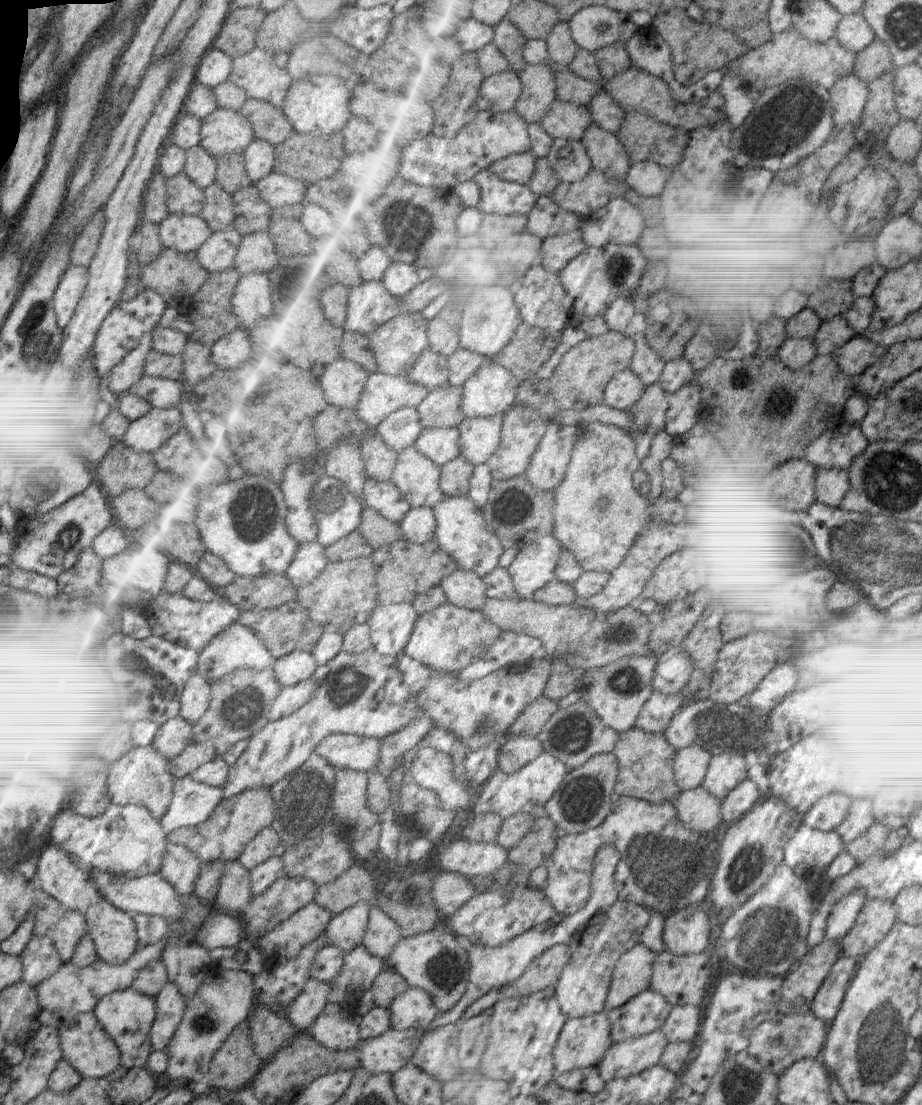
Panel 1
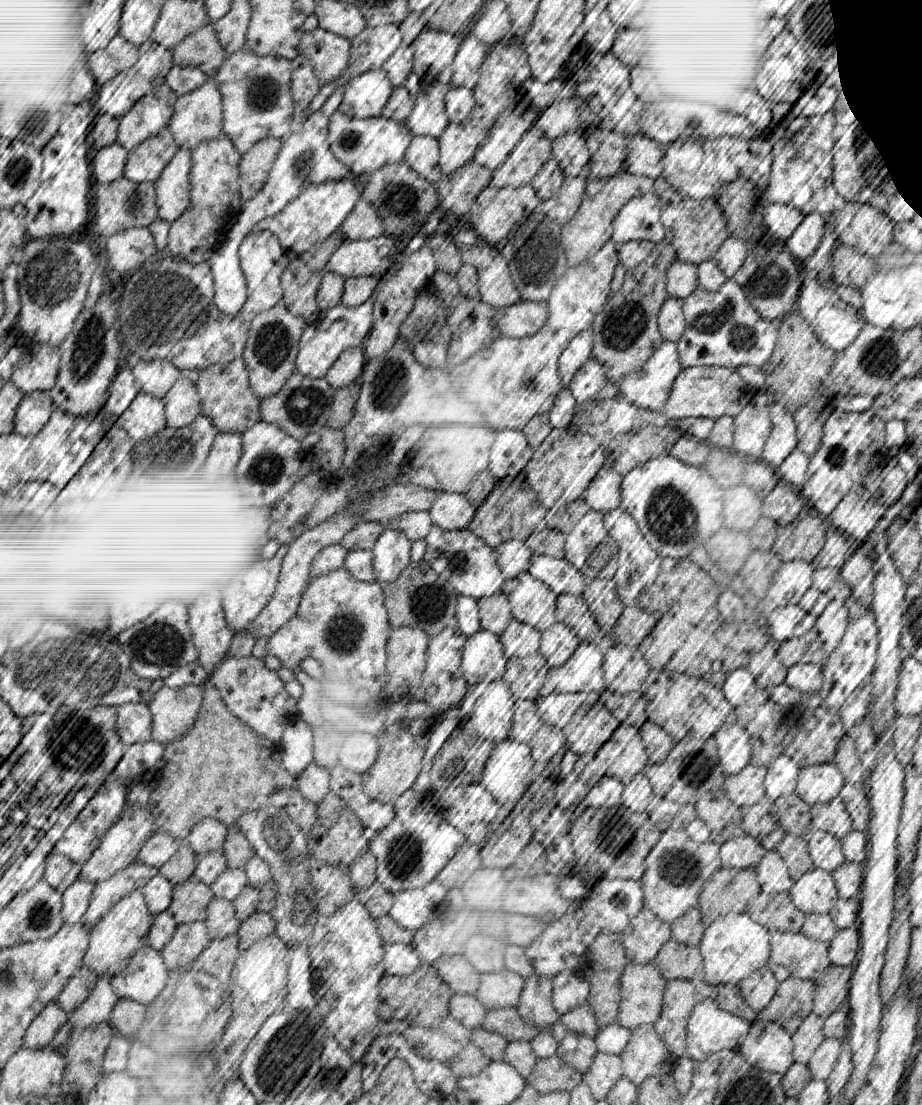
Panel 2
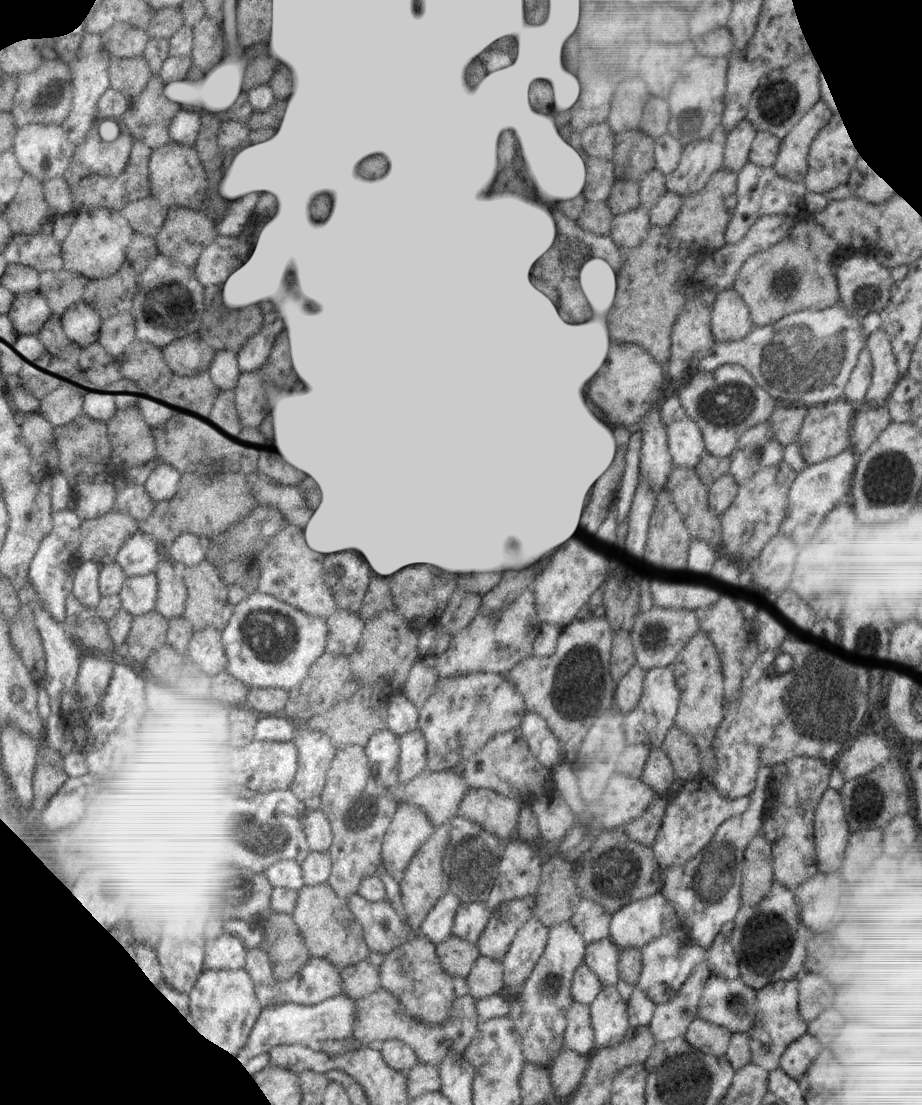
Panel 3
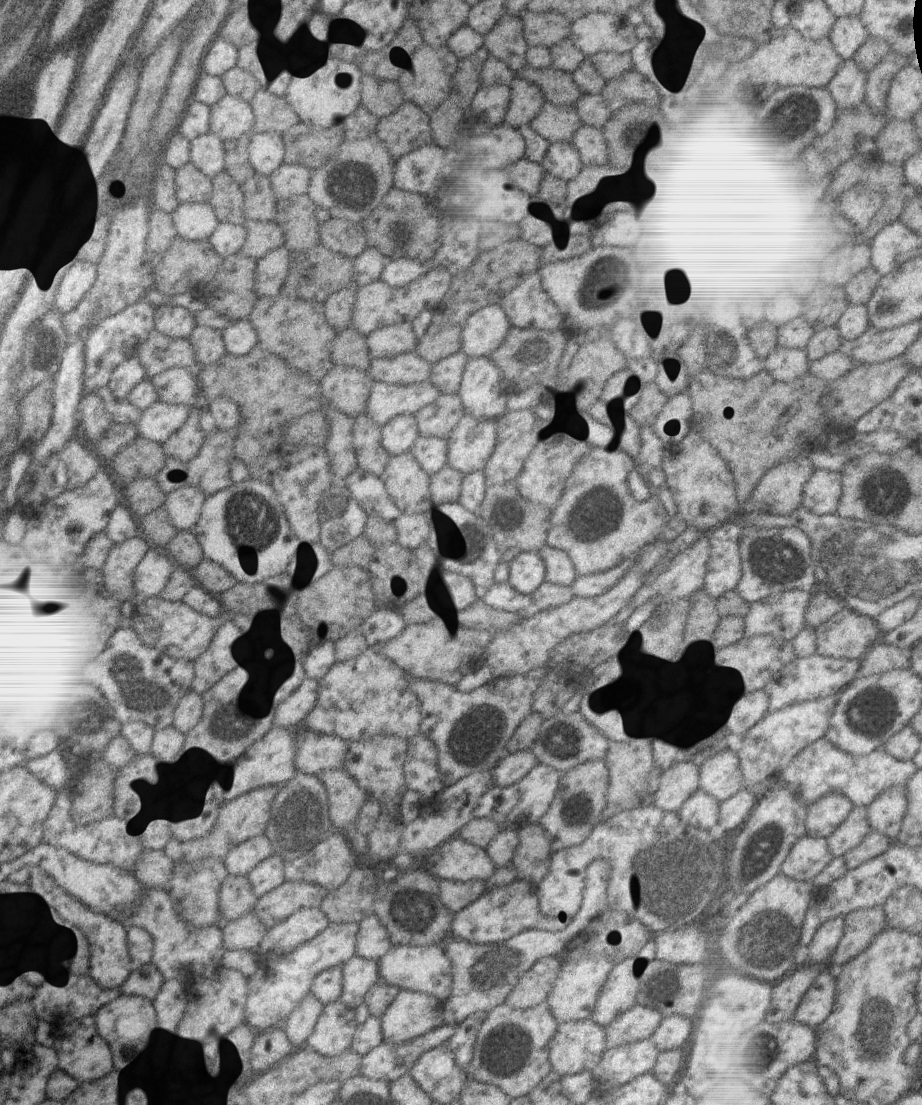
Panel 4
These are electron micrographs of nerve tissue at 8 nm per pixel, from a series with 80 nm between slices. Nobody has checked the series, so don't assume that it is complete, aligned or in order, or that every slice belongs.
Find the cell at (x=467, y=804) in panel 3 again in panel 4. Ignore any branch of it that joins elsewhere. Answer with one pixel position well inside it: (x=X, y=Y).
(x=345, y=798)

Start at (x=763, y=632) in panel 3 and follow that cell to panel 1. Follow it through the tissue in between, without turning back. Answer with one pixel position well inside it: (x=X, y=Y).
(x=690, y=765)

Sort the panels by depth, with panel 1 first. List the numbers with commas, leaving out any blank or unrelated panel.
1, 2, 4, 3

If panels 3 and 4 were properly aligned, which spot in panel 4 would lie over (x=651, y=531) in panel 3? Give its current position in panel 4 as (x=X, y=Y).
(x=651, y=622)

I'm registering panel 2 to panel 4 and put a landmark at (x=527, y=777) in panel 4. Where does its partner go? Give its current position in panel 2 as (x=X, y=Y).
(x=329, y=360)

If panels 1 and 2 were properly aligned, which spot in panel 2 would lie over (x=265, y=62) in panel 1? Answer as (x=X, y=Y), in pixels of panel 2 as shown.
(x=797, y=968)

